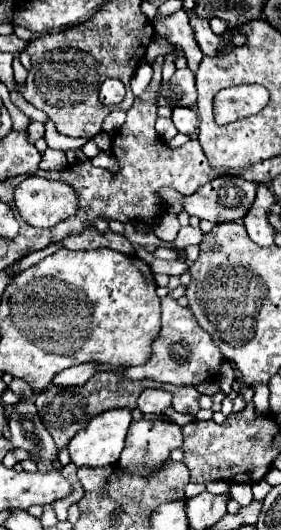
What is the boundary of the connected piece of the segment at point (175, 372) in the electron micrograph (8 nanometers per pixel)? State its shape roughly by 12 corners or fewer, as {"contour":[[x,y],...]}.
{"contour":[[161,298],[161,334],[145,366],[123,370],[195,386],[225,358],[189,308]]}

